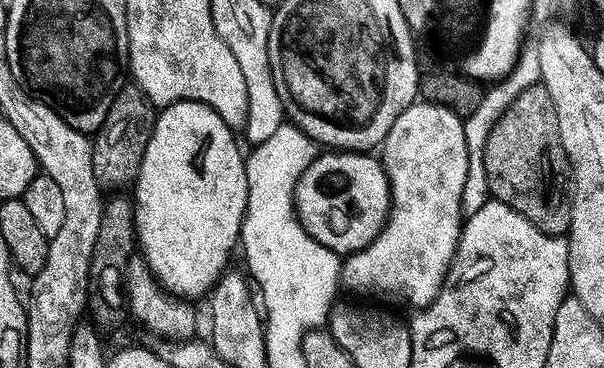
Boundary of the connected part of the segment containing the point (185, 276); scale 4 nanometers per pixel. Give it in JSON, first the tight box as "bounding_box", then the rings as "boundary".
{"bounding_box":[133,100,248,298],"boundary":[[[195,100],[167,104],[157,113],[144,162],[133,185],[134,230],[140,255],[146,259],[159,284],[179,298],[205,297],[227,271],[230,251],[235,251],[242,235],[242,219],[248,202],[248,178],[244,152],[234,141],[235,129],[229,128],[208,105]]]}

